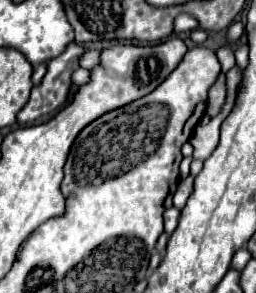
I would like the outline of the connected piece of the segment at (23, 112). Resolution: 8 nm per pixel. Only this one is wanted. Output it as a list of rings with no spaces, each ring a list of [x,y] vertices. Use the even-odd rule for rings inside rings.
[[[70,43],[64,53],[48,61],[48,71],[40,85],[34,85],[30,91],[28,105],[24,105],[18,113],[18,123],[32,123],[44,115],[54,115],[60,111],[66,101],[72,87],[70,73],[78,69],[78,57],[82,55],[82,47],[76,43]]]

